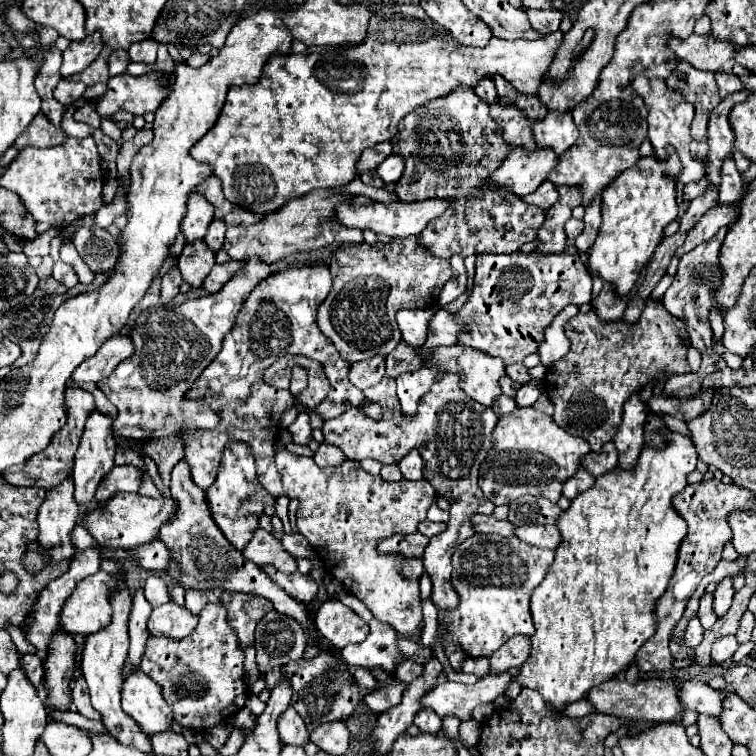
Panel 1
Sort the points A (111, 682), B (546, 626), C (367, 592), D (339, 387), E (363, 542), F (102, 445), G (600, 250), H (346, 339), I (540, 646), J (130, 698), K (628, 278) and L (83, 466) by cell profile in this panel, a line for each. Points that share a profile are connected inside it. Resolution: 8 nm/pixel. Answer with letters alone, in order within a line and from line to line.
A
B I
C E
D
F L
G K
H
J

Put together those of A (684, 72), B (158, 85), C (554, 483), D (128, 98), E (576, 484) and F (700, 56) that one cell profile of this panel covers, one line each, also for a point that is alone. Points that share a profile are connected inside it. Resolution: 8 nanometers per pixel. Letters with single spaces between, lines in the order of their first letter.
A
B D
C
E
F

